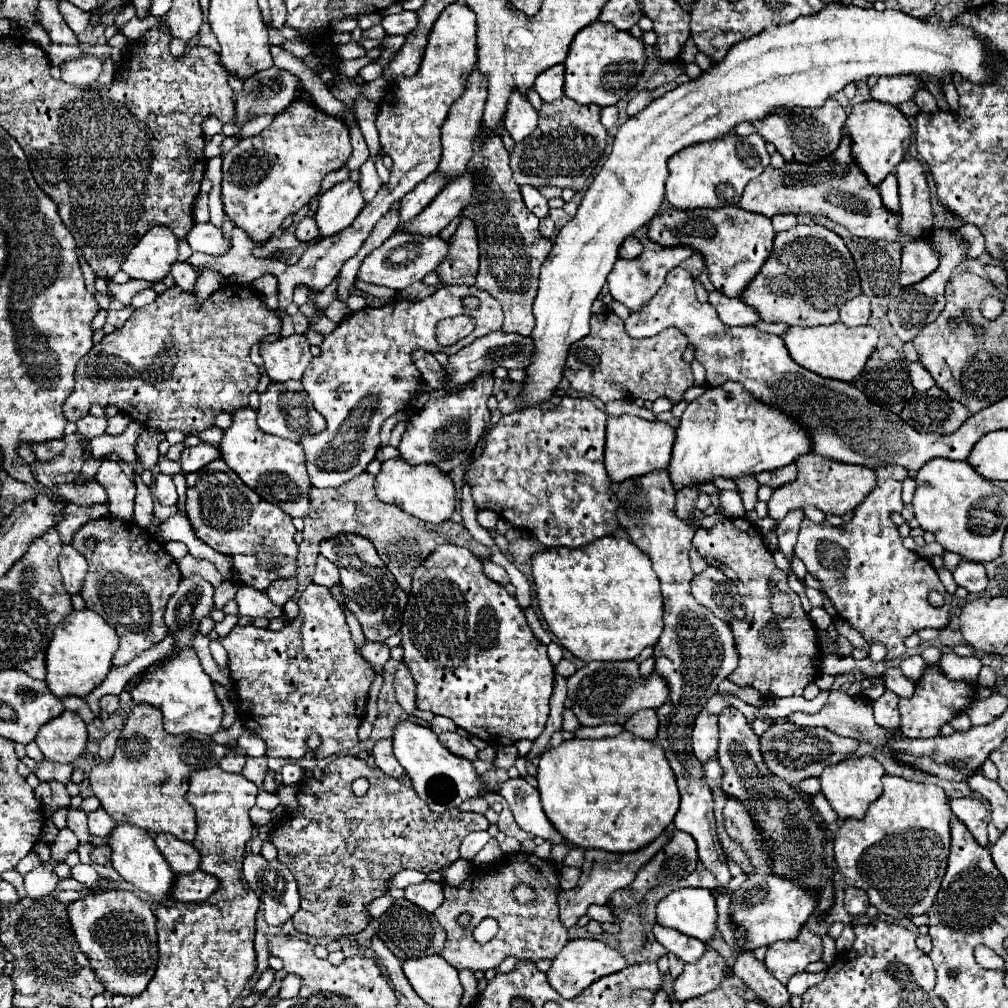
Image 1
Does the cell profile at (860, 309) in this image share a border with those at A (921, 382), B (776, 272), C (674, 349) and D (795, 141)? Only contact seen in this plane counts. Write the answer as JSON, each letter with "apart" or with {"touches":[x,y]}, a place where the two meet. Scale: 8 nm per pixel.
{"A":"apart","B":{"touches":[845,303]},"C":"apart","D":"apart"}

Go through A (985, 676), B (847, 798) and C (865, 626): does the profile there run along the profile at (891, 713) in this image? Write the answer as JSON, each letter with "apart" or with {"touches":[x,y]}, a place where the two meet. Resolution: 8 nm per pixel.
{"A":"apart","B":"apart","C":"apart"}

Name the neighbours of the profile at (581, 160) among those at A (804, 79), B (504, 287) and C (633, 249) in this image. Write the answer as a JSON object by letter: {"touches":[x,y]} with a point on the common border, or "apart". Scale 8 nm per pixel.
{"A":{"touches":[598,166]},"B":{"touches":[511,170]},"C":"apart"}

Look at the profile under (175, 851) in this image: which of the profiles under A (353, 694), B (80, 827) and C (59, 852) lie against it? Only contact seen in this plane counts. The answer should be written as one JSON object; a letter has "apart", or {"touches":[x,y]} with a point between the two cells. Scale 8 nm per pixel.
{"A":"apart","B":"apart","C":"apart"}

